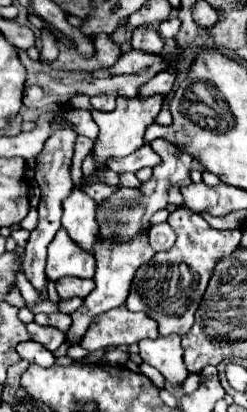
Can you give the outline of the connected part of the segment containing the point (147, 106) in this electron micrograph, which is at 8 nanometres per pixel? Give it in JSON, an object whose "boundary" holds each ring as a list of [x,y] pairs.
{"boundary":[[[75,95],[75,97],[71,97],[71,105],[81,107],[81,109],[87,109],[87,111],[91,113],[93,121],[99,125],[99,135],[97,135],[97,141],[95,141],[95,145],[93,145],[93,149],[91,149],[91,157],[93,157],[97,169],[95,169],[93,175],[83,175],[83,183],[77,185],[77,189],[85,191],[85,187],[91,185],[91,183],[119,185],[119,177],[117,177],[115,171],[109,169],[109,161],[113,161],[113,159],[123,159],[123,157],[131,155],[135,149],[139,149],[139,147],[145,143],[145,141],[143,141],[143,133],[145,133],[147,125],[151,125],[151,123],[155,121],[157,113],[161,111],[161,101],[163,101],[163,95],[149,97],[149,99],[145,99],[145,101],[137,101],[137,97],[135,97],[135,101],[117,99],[115,111],[103,113],[103,111],[97,111],[97,109],[91,105],[89,97],[85,97],[85,95]]]}

